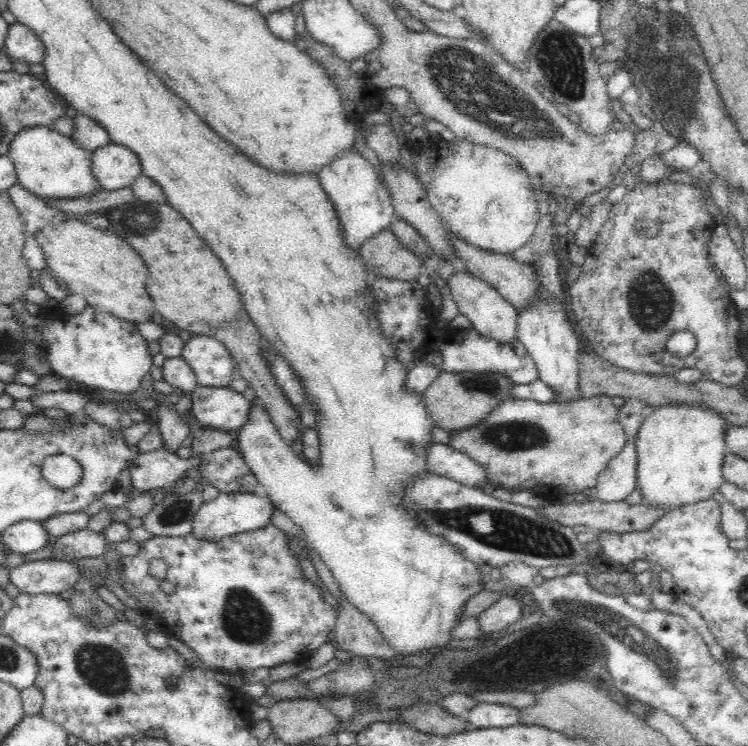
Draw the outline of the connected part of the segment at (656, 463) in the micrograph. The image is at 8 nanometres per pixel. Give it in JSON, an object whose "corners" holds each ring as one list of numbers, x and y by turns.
{"corners":[[670,403,653,407,652,414,640,425,635,440,636,454,638,455,638,464,636,464,638,486,636,488,644,495,640,504,666,507,670,511,686,504,713,499,715,492,720,491,719,488,723,482,722,464,724,456,728,453,724,436,731,425,720,413,712,411,706,405]]}

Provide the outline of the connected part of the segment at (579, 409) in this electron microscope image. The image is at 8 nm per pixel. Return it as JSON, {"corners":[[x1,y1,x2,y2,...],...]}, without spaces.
{"corners":[[596,395,559,403,516,398,504,400,502,404,492,408,485,420,480,420,480,424,458,432,450,431,448,445,472,457,472,460,484,467,484,471,488,471,490,484,507,490,519,486,528,490,533,488,533,492,540,496,544,494,546,498,546,488,550,488,552,494,576,495,581,491,592,492,598,475,607,467,609,460,622,450,626,440,626,433,618,420,618,407,613,403,613,398]]}

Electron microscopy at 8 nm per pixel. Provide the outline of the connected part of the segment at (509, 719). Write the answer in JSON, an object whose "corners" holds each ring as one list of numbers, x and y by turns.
{"corners":[[479,703,468,712,465,720,475,729,521,724,519,710,502,704]]}

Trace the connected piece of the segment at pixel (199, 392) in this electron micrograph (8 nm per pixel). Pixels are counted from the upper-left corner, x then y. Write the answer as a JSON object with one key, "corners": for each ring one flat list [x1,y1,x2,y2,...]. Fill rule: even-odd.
{"corners":[[198,385,192,392,189,411,202,425,235,432,244,426,250,412,250,395,230,387]]}

